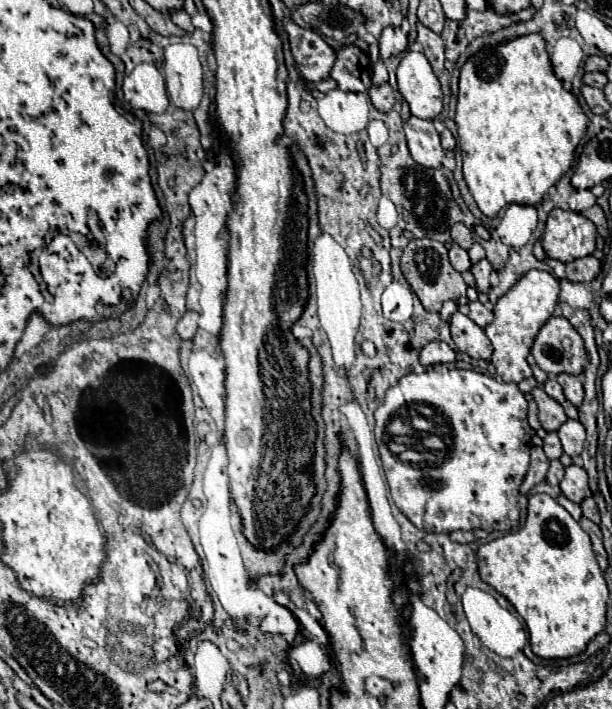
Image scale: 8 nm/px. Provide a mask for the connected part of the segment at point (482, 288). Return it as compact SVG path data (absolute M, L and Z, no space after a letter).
M484 258L484 260L480 260L478 264L474 264L470 272L474 274L476 290L478 290L478 292L488 292L488 290L490 290L490 282L488 282L488 278L490 278L490 274L492 274L492 264Z

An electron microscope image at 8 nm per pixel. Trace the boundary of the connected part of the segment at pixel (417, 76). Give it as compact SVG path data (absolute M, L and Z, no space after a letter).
M406 52L396 70L398 92L418 118L434 120L442 112L442 90L422 52Z

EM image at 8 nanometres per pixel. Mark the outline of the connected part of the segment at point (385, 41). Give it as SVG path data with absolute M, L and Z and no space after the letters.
M386 28L380 36L380 56L382 58L392 58L398 56L400 52L404 52L408 48L408 36L404 34L402 28Z

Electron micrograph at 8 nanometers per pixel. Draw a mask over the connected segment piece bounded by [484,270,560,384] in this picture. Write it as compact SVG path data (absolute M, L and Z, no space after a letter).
M530 270L526 272L516 284L498 298L494 304L494 322L484 328L488 340L492 342L492 364L496 366L498 376L502 376L504 382L520 382L524 378L532 376L532 370L526 362L532 342L540 328L548 322L548 318L554 312L554 306L558 304L560 294L560 282L546 270Z

